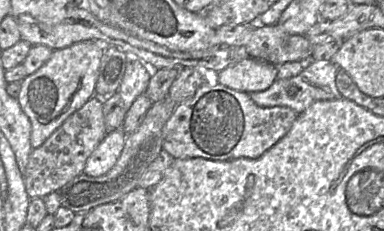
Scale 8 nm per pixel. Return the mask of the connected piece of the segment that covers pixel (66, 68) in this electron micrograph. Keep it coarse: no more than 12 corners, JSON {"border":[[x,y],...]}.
{"border":[[104,45],[53,50],[20,82],[40,147],[95,95]]}

